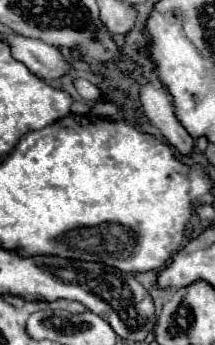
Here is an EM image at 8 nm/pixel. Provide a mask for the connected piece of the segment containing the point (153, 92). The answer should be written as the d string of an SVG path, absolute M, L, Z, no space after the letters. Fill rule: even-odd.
M144 83L140 85L140 103L144 115L150 119L152 125L156 125L166 141L176 147L180 153L190 155L192 153L192 137L188 131L182 127L182 123L174 115L174 105L170 95L162 89L156 87L156 83Z

